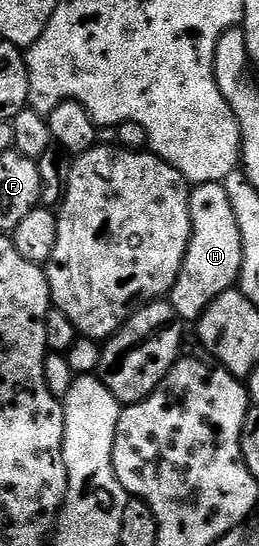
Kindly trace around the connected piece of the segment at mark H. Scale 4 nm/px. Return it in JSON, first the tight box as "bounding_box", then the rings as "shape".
{"bounding_box":[169,182,243,323],"shape":[[[201,182],[191,190],[191,239],[189,248],[185,252],[185,260],[181,264],[181,272],[173,284],[169,295],[171,307],[184,323],[198,323],[200,316],[221,296],[232,289],[239,281],[241,264],[243,263],[243,245],[241,232],[237,224],[237,216],[233,216],[233,204],[229,204],[229,192],[226,185],[221,182]]]}

